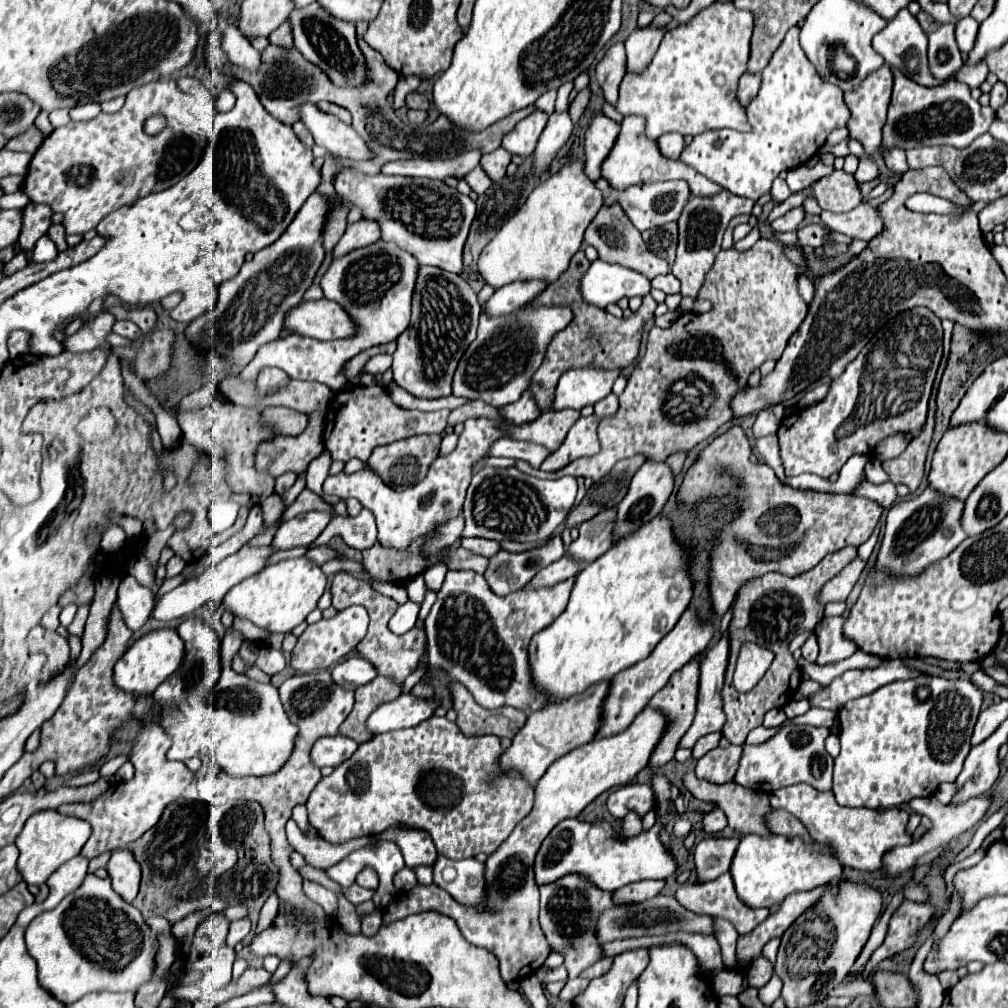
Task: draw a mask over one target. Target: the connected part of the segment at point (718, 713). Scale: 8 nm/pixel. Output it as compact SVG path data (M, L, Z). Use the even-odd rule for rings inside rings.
M728 632L722 634L720 642L706 652L700 660L700 692L698 708L692 726L680 740L680 748L692 748L698 738L710 732L720 732L724 726L720 690L724 684L724 670L728 660Z

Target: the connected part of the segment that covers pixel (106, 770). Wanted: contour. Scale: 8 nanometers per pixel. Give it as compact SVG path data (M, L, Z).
M116 756L114 760L110 760L110 762L106 762L102 768L100 768L100 776L104 776L104 778L108 778L108 776L114 776L116 772L118 772L118 768L126 762L128 758L126 756Z

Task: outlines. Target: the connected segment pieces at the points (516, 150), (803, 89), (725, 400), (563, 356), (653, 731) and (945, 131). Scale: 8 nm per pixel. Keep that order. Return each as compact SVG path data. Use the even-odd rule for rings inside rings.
M536 110L530 116L526 116L522 122L518 122L518 126L514 126L514 130L510 130L504 140L502 146L510 152L510 154L518 154L522 158L528 158L534 152L536 140L542 134L544 126L548 122L548 114Z
M800 26L790 28L778 50L772 54L766 70L762 70L760 92L746 108L746 118L752 130L708 130L682 150L680 162L732 194L758 200L770 192L772 180L782 170L802 166L820 152L830 132L846 128L850 110L844 102L844 92L818 76L814 64L802 50L798 36Z
M760 238L748 252L722 250L698 292L698 300L712 302L712 310L704 314L688 312L682 314L670 328L654 326L650 330L646 354L638 360L634 372L628 378L626 390L620 396L618 414L598 424L600 452L596 456L578 458L558 472L542 472L538 468L532 468L524 460L516 460L516 468L538 478L560 478L564 474L572 474L600 480L622 458L642 454L648 462L664 462L670 454L690 450L698 442L706 440L718 430L718 426L730 422L734 414L730 404L738 392L748 388L750 374L758 370L758 366L762 366L766 360L778 360L786 348L788 338L804 320L808 304L796 290L796 276L798 272L794 264L786 260L778 242ZM676 382L686 382L680 394L676 394Z
M578 250L570 260L568 270L558 278L558 282L548 284L536 298L532 298L528 302L530 308L568 306L574 314L572 322L564 330L556 332L554 338L550 340L544 362L536 370L534 378L530 382L530 392L534 394L534 400L542 412L550 410L550 406L554 404L556 384L566 370L586 368L586 366L598 368L598 370L624 370L626 366L630 366L640 352L643 326L650 318L654 318L654 310L658 306L656 300L648 294L648 296L644 296L640 310L632 313L630 317L616 317L608 314L602 308L596 308L596 306L582 302L582 298L578 298L578 278L582 278L586 266L590 266L590 260L584 256L584 250Z
M646 706L624 732L574 748L546 770L534 788L534 808L524 820L518 822L514 832L498 846L498 850L488 856L484 864L484 910L456 902L436 884L416 884L410 892L396 894L390 900L382 914L382 924L392 924L416 912L438 910L442 914L454 916L462 936L470 944L482 946L496 954L500 960L502 978L506 982L522 980L524 976L538 970L550 954L550 946L538 924L538 884L534 880L534 858L544 838L560 820L570 816L576 818L602 792L632 782L636 774L646 768L650 750L654 750L654 742L662 734L662 726L666 726L662 714ZM532 962L536 962L536 966L532 966Z
M894 70L894 92L888 106L888 118L882 128L882 150L890 152L894 148L912 150L918 146L954 146L966 148L974 138L988 132L992 120L996 118L990 106L982 106L970 96L970 86L956 80L956 74L946 78L938 86L920 86L912 82L902 72Z

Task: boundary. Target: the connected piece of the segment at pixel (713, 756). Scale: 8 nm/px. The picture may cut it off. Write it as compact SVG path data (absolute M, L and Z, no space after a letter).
M718 746L716 750L710 750L698 760L696 776L716 784L732 782L738 768L738 760L740 760L740 750L742 746L728 746L728 748Z

